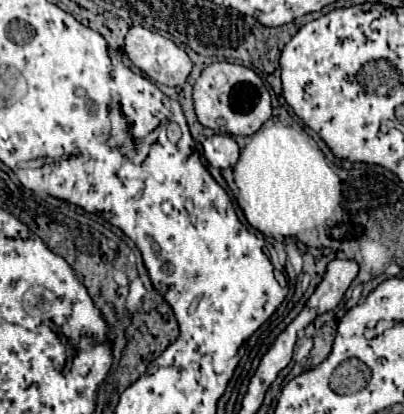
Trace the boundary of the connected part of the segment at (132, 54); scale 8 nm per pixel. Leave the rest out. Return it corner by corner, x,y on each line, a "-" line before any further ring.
133,26
129,28
125,36
125,52
131,58
131,62
143,70
151,80
165,84
165,86
179,86
185,82
185,78
191,72
191,60
183,48
179,48
173,40
161,36
159,32
147,30
143,26

